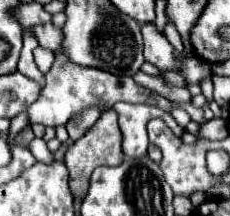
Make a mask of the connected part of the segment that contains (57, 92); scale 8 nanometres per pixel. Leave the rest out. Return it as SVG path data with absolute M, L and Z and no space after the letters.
M55 51L55 61L51 71L45 75L45 87L40 93L39 99L27 109L31 123L41 123L41 125L65 125L73 115L77 115L81 109L89 105L103 105L105 109L113 107L117 101L127 101L127 103L149 103L157 105L161 109L169 109L175 103L169 103L161 95L155 95L155 91L147 91L145 87L139 87L131 77L117 77L107 71L95 69L95 67L81 67L75 63L69 63L69 59L61 53Z

